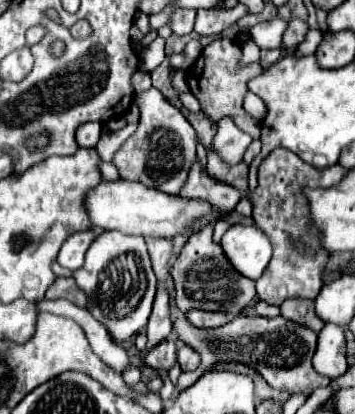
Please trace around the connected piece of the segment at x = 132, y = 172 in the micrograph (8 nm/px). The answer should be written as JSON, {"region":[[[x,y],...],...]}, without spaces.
{"region":[[[152,87],[146,93],[138,93],[134,101],[138,103],[144,115],[134,135],[114,155],[114,165],[118,167],[122,179],[138,181],[154,189],[164,189],[164,193],[180,193],[196,157],[198,135],[194,127],[186,121],[186,117],[180,113],[180,109],[170,105],[158,89]]]}

